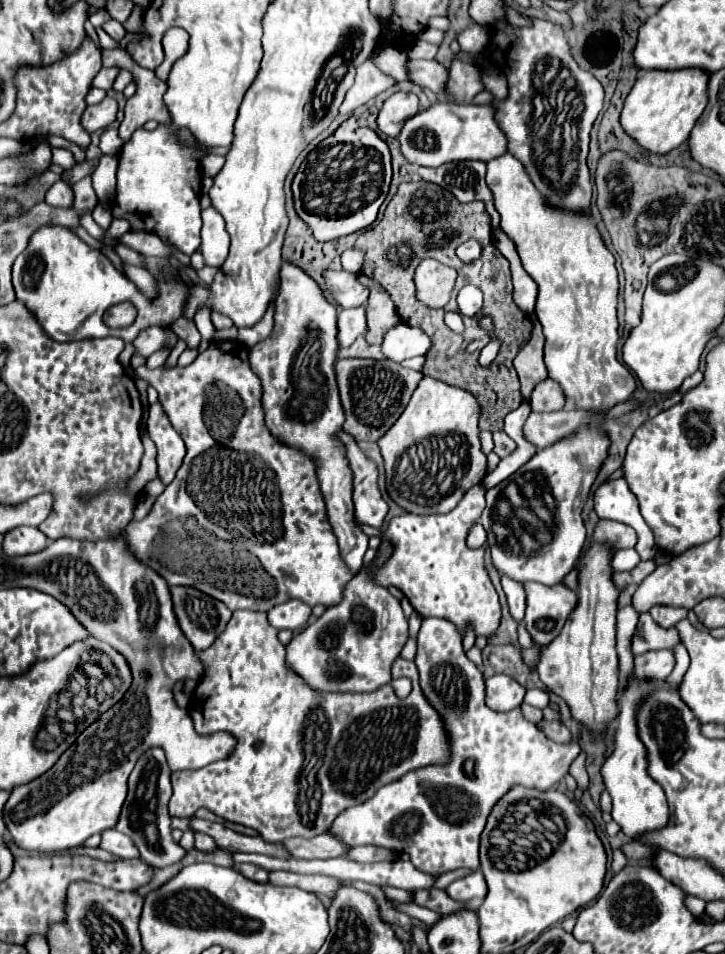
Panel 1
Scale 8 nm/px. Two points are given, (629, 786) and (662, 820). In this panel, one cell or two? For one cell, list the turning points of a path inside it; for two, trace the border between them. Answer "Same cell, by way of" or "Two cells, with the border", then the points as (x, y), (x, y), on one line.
Same cell, by way of (649, 817)

